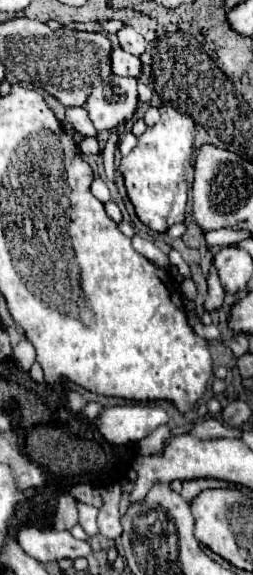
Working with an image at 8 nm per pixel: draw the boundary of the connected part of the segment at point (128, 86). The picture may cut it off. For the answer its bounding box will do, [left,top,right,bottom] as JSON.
[85,75,137,131]

